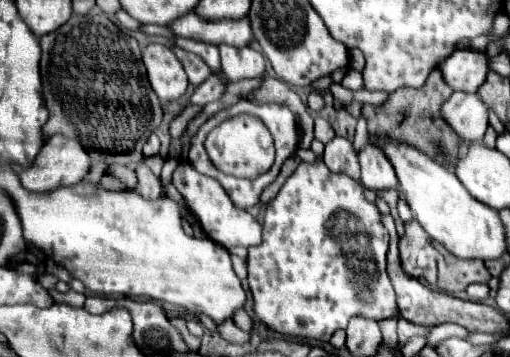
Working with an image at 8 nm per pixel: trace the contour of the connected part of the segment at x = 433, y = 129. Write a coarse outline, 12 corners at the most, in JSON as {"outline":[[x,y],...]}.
{"outline":[[434,70],[422,88],[364,104],[386,132],[454,168],[458,138],[438,116],[452,90]]}

